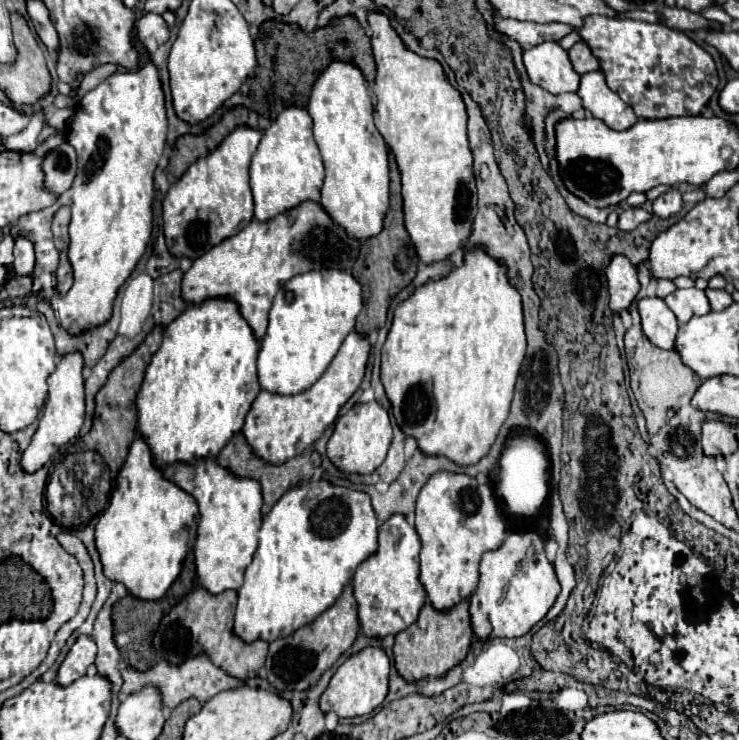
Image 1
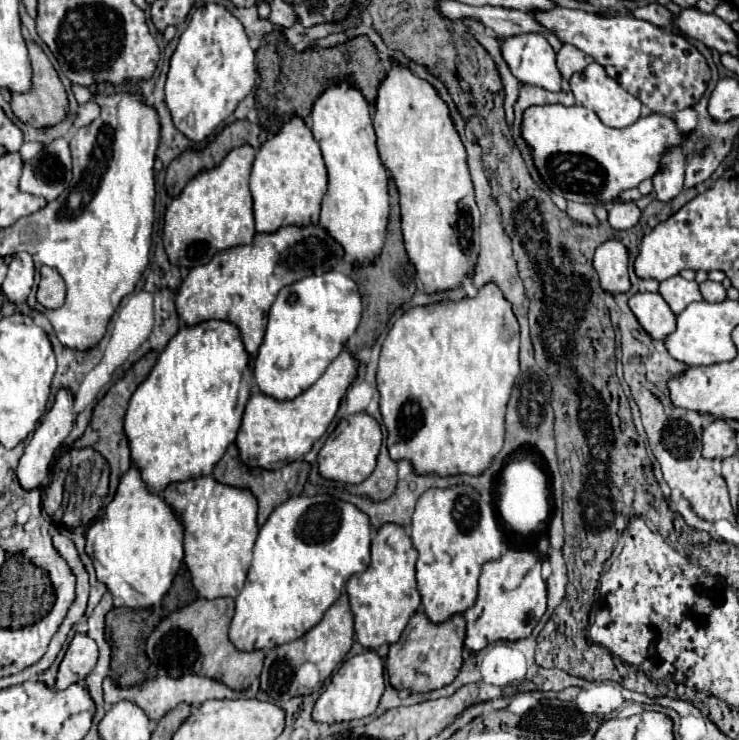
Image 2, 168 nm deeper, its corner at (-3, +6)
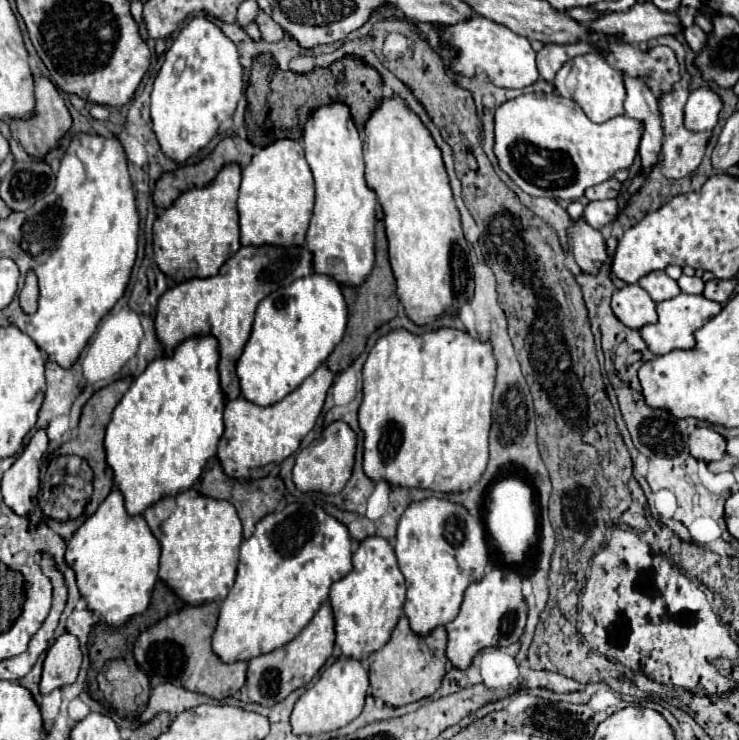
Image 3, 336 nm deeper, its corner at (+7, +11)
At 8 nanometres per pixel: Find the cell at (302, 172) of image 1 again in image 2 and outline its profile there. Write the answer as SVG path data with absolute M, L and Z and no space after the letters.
M303 118L287 120L279 134L269 136L259 148L251 170L251 194L257 232L275 232L287 224L317 224L321 198L327 190L327 168L321 148Z

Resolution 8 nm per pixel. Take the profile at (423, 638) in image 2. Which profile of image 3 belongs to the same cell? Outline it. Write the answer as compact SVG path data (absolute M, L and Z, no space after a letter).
M403 615L391 635L391 641L379 651L369 655L371 695L391 707L401 707L431 697L439 689L441 679L447 671L445 643L447 643L445 627L437 627L427 637L421 639L409 629L409 621Z

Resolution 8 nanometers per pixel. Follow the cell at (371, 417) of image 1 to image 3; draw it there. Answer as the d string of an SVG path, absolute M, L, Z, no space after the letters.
M343 421L331 423L323 431L323 437L317 445L311 445L311 447L301 449L297 453L295 467L293 467L295 487L301 493L319 491L319 493L325 493L325 495L337 495L351 477L351 469L353 469L353 463L355 463L355 447L357 447L357 439L355 439L353 429Z

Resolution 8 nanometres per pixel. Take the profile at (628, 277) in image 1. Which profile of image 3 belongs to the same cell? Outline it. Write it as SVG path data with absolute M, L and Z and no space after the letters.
M581 219L581 221L573 221L573 225L569 225L567 241L569 241L571 253L577 261L577 265L581 267L581 271L595 275L599 271L601 263L607 259L605 241L603 241L601 233L593 227L589 227Z

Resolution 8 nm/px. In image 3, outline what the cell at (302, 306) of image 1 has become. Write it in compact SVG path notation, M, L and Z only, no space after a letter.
M311 273L267 295L255 313L251 337L237 361L241 395L261 407L279 403L295 391L341 343L347 307L339 283L321 273Z

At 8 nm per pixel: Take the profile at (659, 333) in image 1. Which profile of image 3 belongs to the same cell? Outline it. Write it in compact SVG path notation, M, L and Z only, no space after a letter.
M625 285L623 289L617 289L611 299L611 309L615 317L631 329L641 329L647 323L657 323L655 303L639 285Z

